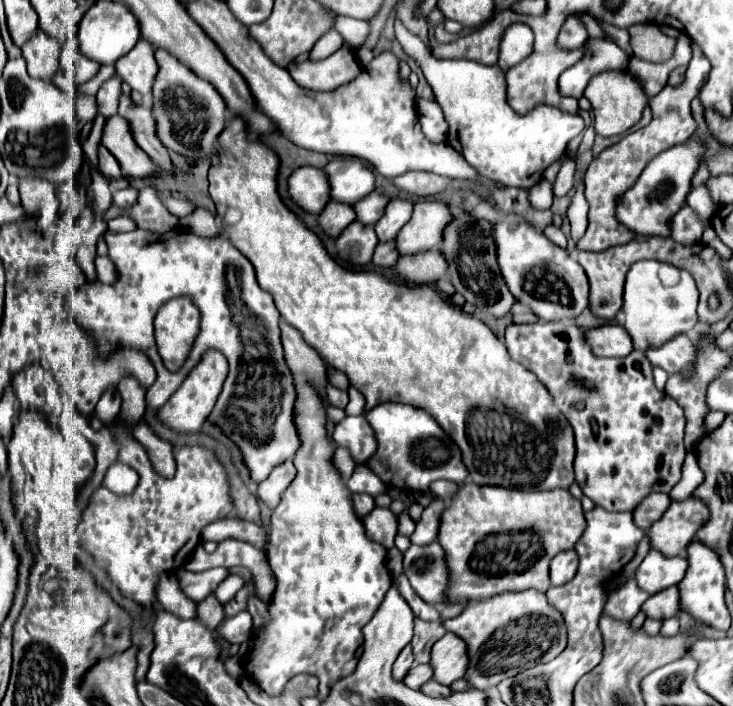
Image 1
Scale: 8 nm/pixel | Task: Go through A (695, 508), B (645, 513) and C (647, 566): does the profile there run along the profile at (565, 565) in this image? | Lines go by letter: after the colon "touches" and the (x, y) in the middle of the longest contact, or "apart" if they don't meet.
A: apart
B: apart
C: apart

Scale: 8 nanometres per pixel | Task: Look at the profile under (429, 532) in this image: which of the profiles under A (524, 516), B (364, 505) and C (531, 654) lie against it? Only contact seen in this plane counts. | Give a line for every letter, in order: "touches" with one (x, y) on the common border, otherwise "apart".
A: touches (438, 523)
B: apart
C: apart

